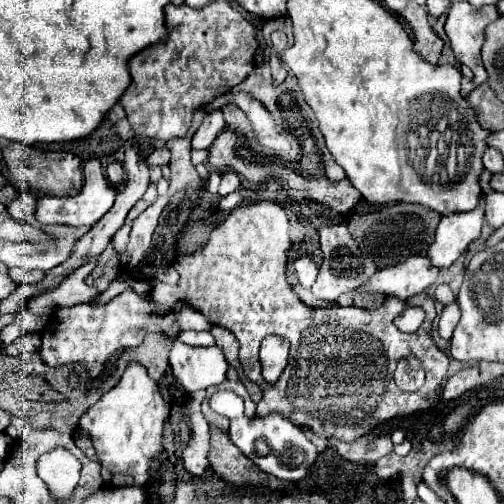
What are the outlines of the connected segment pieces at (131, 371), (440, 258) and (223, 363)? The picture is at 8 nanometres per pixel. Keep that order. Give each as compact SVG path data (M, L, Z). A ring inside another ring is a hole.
M130 362L124 370L118 384L108 390L94 406L90 406L78 420L80 430L88 432L92 438L92 444L96 448L96 454L102 464L102 478L108 486L144 486L148 482L148 468L152 458L162 452L162 422L166 418L166 402L160 396L160 388L156 382L148 376L148 372L136 364Z
M482 198L474 210L442 216L434 242L428 250L428 256L434 266L450 266L466 250L466 246L480 236L484 212L486 200Z
M172 336L170 366L174 378L186 392L206 390L226 380L228 360L218 346L196 348L184 344L178 336Z

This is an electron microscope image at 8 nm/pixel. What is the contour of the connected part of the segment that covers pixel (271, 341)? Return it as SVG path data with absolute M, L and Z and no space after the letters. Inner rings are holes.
M268 336L262 340L260 346L260 362L266 382L276 382L280 372L284 370L288 360L288 342L278 336Z

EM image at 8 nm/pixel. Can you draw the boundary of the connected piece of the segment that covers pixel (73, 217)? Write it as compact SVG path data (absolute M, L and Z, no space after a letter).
M88 160L84 164L84 186L82 190L72 198L56 198L56 196L42 196L38 198L36 218L42 224L68 224L68 226L92 226L112 208L112 202L116 198L116 190L110 186L102 172L102 164L98 160Z

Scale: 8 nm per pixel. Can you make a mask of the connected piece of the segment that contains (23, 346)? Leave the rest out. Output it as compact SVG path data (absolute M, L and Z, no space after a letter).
M22 334L14 344L6 346L4 352L6 352L6 354L20 356L20 354L32 354L32 352L38 352L40 346L42 346L42 338L40 338L40 334Z

